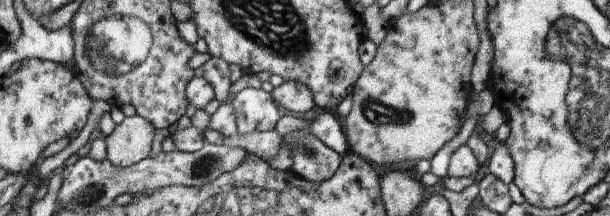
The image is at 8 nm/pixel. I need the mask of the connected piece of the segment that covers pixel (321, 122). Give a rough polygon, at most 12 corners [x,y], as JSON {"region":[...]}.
{"region":[[318,111],[308,133],[336,153],[348,153],[338,115]]}

